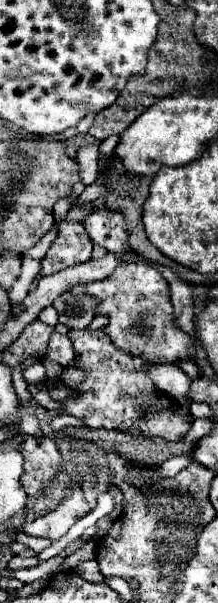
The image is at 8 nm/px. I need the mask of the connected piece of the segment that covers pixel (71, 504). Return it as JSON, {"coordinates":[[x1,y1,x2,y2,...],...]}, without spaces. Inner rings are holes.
{"coordinates":[[70,482,68,488,70,494,56,506,56,510,36,516,34,520,24,520,20,524,20,530,24,530,30,536,40,536,48,540,58,540,60,536,64,536,70,530,70,526,88,512,82,494,78,494,78,484]]}

